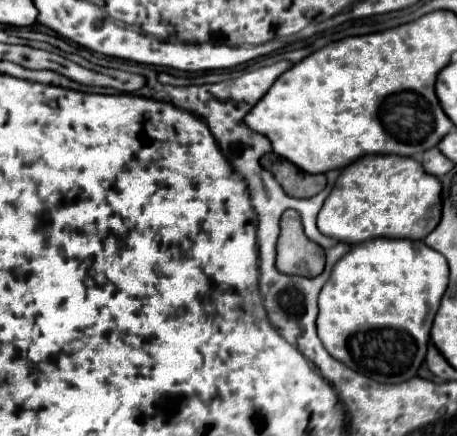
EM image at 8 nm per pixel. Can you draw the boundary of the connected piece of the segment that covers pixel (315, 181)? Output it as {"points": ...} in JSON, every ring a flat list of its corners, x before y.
{"points":[[267,153,265,157,261,157,261,165,269,169,281,183,285,193,293,197,311,197,317,191,321,191,327,183,325,175,309,175,275,153]]}

